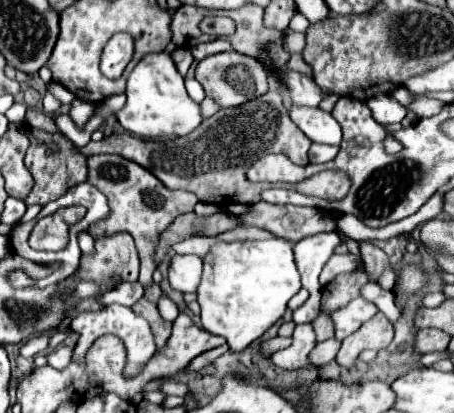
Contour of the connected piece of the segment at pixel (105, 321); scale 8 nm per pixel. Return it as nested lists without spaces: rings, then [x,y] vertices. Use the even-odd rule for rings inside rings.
[[[113,303],[105,309],[101,309],[99,313],[81,313],[79,317],[73,319],[71,323],[71,329],[75,333],[79,333],[79,341],[77,341],[77,347],[75,347],[75,355],[73,355],[73,361],[83,361],[83,355],[87,353],[87,347],[91,347],[91,343],[105,335],[105,333],[115,333],[123,339],[125,347],[127,347],[127,375],[135,375],[143,363],[147,363],[147,359],[151,359],[151,355],[155,353],[155,341],[153,341],[153,333],[151,333],[151,327],[149,323],[137,315],[131,307],[125,307],[125,305],[119,305],[119,303]]]

